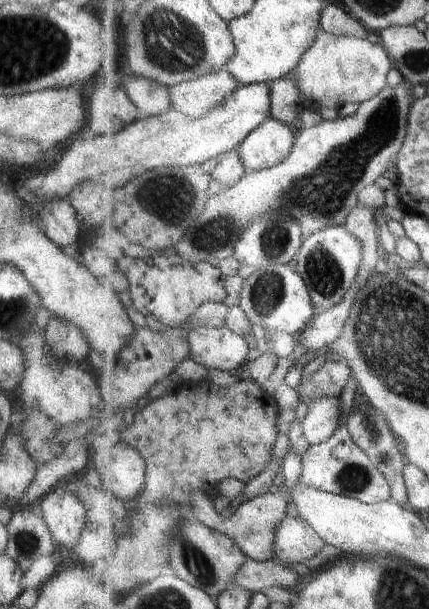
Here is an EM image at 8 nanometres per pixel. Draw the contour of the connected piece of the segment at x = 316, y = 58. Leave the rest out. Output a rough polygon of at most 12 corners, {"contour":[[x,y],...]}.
{"contour":[[321,29],[292,77],[339,110],[388,87],[382,42]]}

